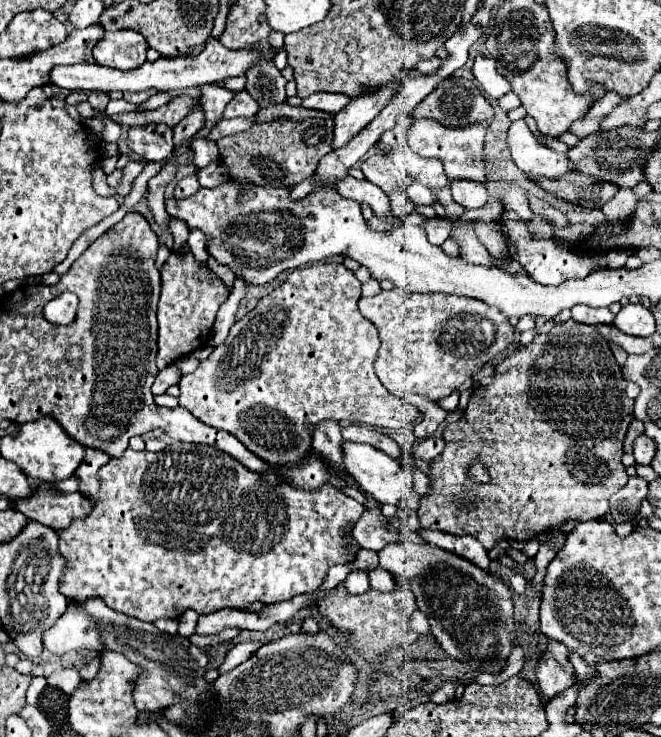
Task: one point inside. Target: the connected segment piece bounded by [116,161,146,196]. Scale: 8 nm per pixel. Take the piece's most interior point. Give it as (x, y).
(134, 168)

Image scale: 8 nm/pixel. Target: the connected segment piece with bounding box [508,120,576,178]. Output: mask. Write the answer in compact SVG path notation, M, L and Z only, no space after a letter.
M514 122L508 130L508 144L512 150L512 160L516 166L532 178L562 178L574 172L574 162L564 154L558 154L544 144L536 144L534 134L526 124Z

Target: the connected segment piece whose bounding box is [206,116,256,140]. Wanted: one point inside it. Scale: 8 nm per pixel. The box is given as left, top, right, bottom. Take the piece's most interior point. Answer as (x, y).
(237, 125)

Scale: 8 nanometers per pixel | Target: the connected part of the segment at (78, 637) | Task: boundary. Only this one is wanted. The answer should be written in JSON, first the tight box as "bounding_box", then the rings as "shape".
{"bounding_box":[44,606,100,654],"shape":[[[68,606],[66,614],[44,634],[44,646],[50,652],[64,654],[72,650],[100,650],[100,634],[84,610]]]}

